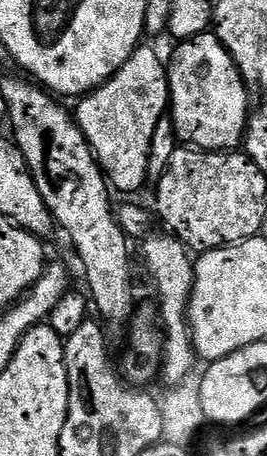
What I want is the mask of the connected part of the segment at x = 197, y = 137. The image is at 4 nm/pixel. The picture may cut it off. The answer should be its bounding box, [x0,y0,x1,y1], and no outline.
[167,33,250,152]

